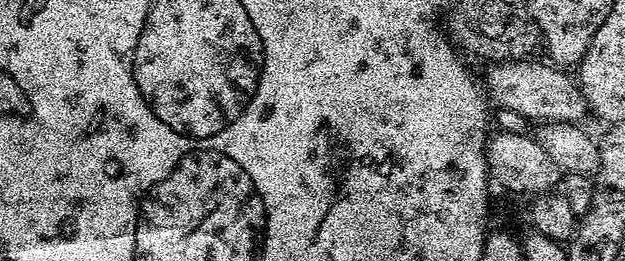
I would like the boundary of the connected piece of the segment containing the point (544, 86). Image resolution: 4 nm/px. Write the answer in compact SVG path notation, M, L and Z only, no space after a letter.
M529 57L495 62L489 68L490 87L494 87L492 100L526 119L542 119L546 123L581 124L582 118L588 115L588 108L577 82L571 76L569 79L565 70L549 62L537 63L536 60L537 58Z

